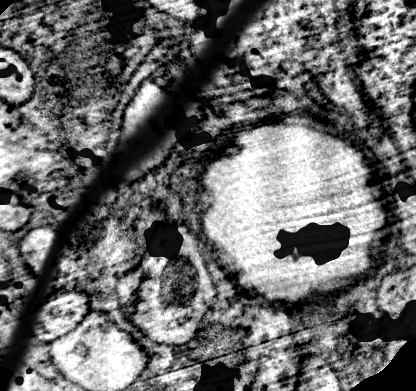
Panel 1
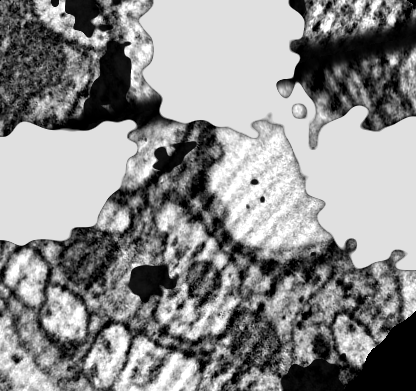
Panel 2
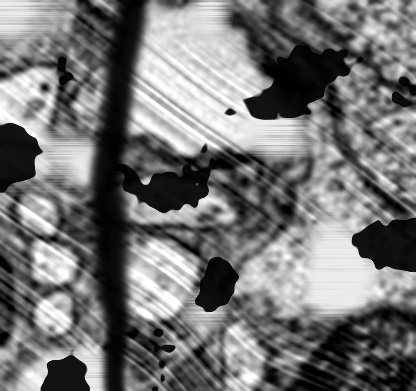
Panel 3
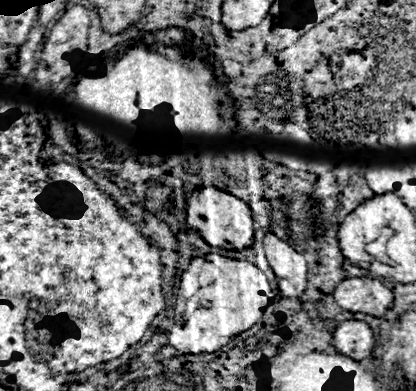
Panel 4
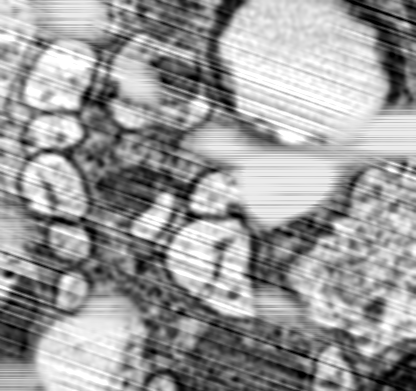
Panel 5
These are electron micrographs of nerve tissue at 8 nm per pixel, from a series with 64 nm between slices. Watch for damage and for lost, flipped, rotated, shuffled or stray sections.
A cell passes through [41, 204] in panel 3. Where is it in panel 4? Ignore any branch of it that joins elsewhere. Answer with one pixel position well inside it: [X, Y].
[380, 216]

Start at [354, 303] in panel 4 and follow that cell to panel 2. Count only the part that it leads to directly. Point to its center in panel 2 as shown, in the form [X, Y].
[25, 273]

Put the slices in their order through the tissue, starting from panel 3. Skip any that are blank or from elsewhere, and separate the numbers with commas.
3, 2, 1, 5, 4

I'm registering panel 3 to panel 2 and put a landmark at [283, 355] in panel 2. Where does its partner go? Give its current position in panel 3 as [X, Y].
[97, 0]

